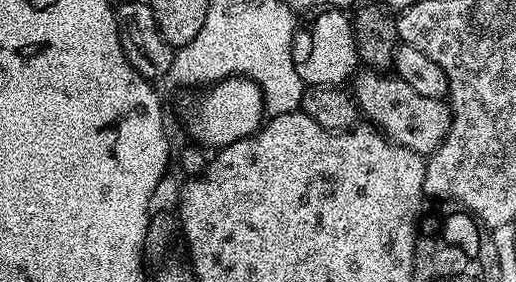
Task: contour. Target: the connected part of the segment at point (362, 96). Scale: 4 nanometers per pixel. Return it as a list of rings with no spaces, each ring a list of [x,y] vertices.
[[[368,67],[356,72],[354,85],[353,96],[362,116],[392,141],[409,147],[414,153],[430,155],[445,139],[453,118],[453,109],[446,105],[446,100],[429,99],[429,95],[413,91],[413,87],[399,77]]]

